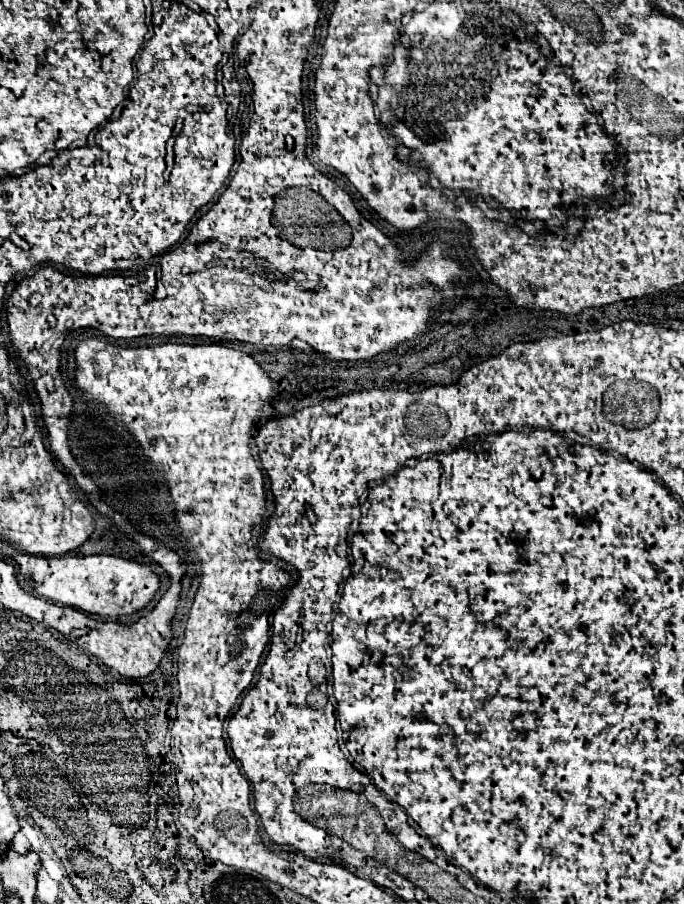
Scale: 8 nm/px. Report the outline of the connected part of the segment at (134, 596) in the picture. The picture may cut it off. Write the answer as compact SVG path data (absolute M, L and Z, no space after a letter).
M18 554L14 558L20 566L22 578L32 578L36 594L60 604L98 616L124 616L142 610L160 588L160 574L142 562L124 560L110 554L79 556L66 554L56 558L42 558L32 554Z

